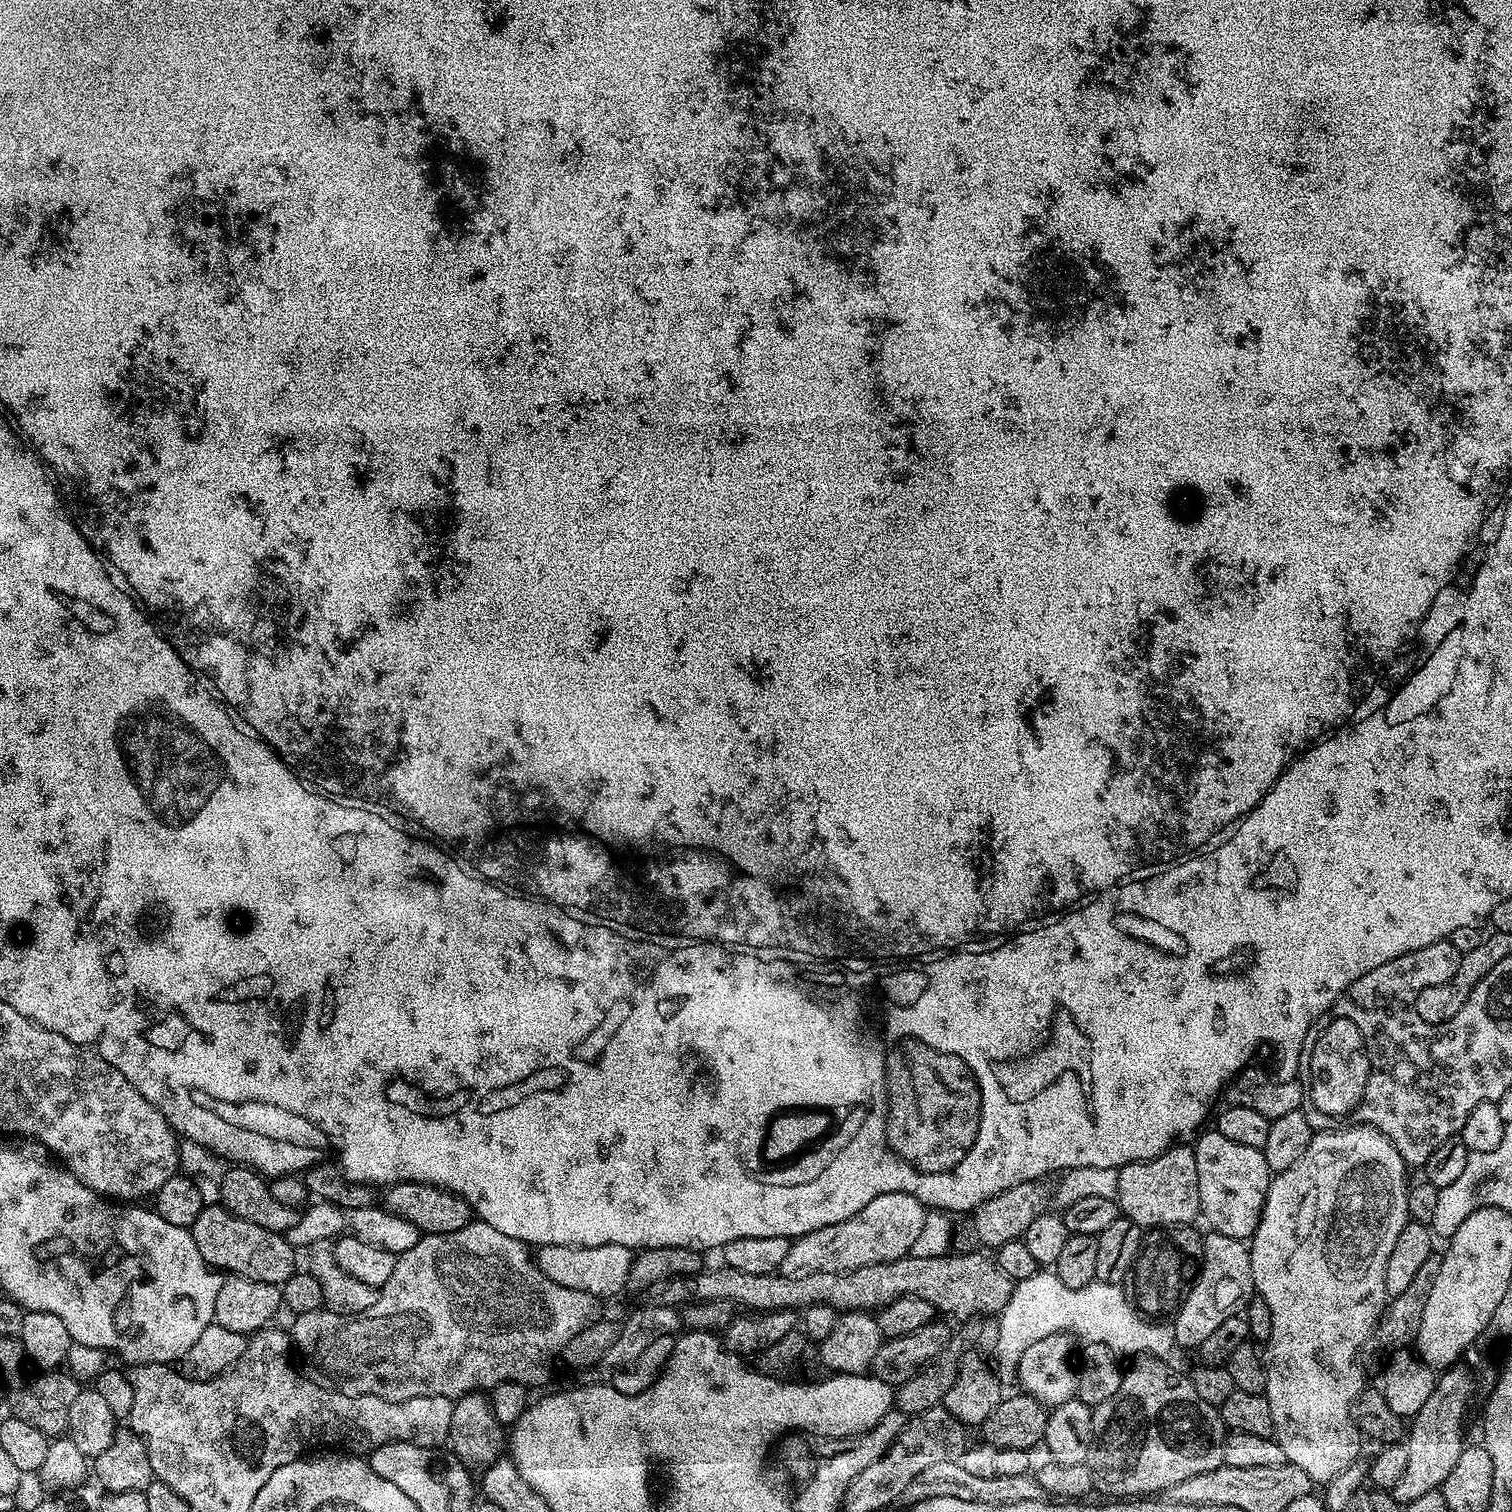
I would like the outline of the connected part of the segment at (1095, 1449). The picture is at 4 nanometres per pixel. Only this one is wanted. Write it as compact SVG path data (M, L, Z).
M1141 1354L1131 1361L1132 1364L1123 1373L1121 1384L1113 1396L1101 1404L1095 1405L1092 1414L1092 1446L1090 1449L1090 1467L1092 1470L1092 1486L1097 1493L1101 1492L1104 1498L1142 1498L1147 1494L1156 1494L1152 1492L1163 1493L1169 1488L1173 1488L1178 1482L1182 1482L1185 1478L1194 1478L1194 1474L1206 1474L1210 1470L1221 1467L1224 1464L1224 1437L1226 1429L1223 1420L1220 1418L1219 1411L1212 1410L1207 1416L1204 1412L1196 1409L1198 1405L1198 1397L1196 1395L1196 1387L1192 1385L1191 1379L1187 1375L1179 1376L1168 1365L1160 1361L1161 1357L1156 1354Z

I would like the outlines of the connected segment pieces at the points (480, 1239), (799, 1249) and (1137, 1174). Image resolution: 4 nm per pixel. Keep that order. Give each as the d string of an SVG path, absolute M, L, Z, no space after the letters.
M477 1219L462 1230L454 1230L437 1236L421 1235L418 1246L410 1246L408 1252L397 1255L394 1274L390 1274L383 1288L379 1289L374 1306L370 1306L370 1310L362 1310L357 1316L339 1316L327 1310L301 1312L293 1319L296 1321L293 1322L292 1328L290 1327L290 1339L295 1351L297 1353L300 1351L304 1355L305 1362L312 1367L313 1374L311 1375L317 1381L326 1382L327 1387L333 1392L345 1392L347 1396L377 1396L387 1400L444 1396L447 1400L455 1401L470 1392L492 1390L509 1382L517 1386L526 1386L528 1381L536 1380L536 1376L544 1376L544 1372L554 1372L548 1360L556 1364L558 1357L564 1351L566 1342L570 1342L574 1334L578 1334L597 1319L598 1300L597 1297L586 1294L582 1290L570 1290L564 1286L558 1286L556 1282L550 1282L550 1278L542 1275L530 1256L524 1252L527 1252L525 1245L520 1241L502 1234L502 1230L494 1230L494 1226L490 1226L482 1219Z
M902 1190L874 1196L862 1206L862 1210L858 1210L858 1214L854 1214L854 1218L846 1218L846 1222L822 1226L822 1230L795 1237L789 1243L779 1271L786 1276L805 1272L853 1272L862 1266L901 1260L911 1253L914 1242L918 1242L925 1215L925 1205Z
M1173 1146L1152 1160L1139 1160L1133 1164L1124 1165L1118 1171L1118 1194L1115 1201L1120 1205L1123 1219L1132 1220L1142 1230L1191 1225L1192 1219L1201 1215L1195 1147Z

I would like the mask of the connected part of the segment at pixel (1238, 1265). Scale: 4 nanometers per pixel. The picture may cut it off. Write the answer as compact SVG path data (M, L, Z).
M1209 1231L1207 1235L1203 1237L1204 1255L1200 1270L1196 1273L1174 1316L1174 1319L1176 1319L1174 1321L1176 1330L1175 1343L1177 1345L1181 1344L1184 1348L1192 1348L1192 1350L1199 1349L1200 1344L1206 1342L1206 1338L1210 1338L1210 1334L1214 1334L1214 1330L1218 1330L1218 1326L1222 1326L1222 1322L1226 1322L1226 1318L1235 1316L1241 1310L1247 1309L1254 1296L1250 1254L1248 1253L1249 1245L1245 1241L1230 1238L1221 1232Z

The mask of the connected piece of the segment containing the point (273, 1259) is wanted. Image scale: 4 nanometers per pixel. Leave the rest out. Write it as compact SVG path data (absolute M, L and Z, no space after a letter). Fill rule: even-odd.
M221 1203L204 1207L190 1231L194 1246L198 1246L198 1254L202 1254L209 1268L221 1273L282 1286L298 1271L298 1252L288 1243L287 1235L254 1226L254 1222L238 1218Z

